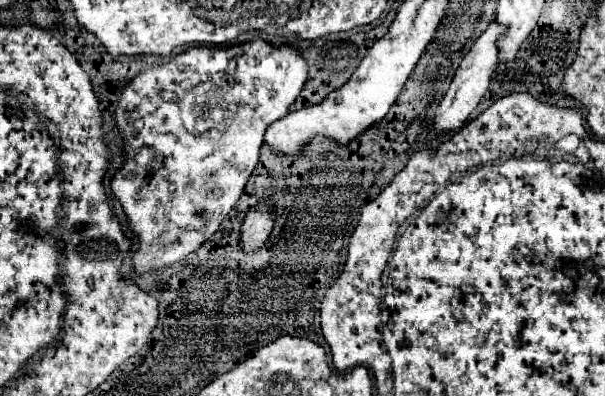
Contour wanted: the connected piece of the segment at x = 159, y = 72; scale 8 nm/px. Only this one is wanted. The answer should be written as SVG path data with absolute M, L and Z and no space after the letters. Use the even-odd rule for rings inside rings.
M258 39L228 49L190 47L166 65L144 69L122 89L116 123L124 141L130 141L130 154L125 155L124 164L112 177L112 189L130 219L130 227L140 237L140 251L134 255L134 269L138 273L182 261L218 231L222 219L238 203L258 163L268 125L288 113L288 107L306 83L306 75L308 65L302 53L288 45L272 47ZM140 147L152 151L152 159L146 165L140 165L134 157Z

